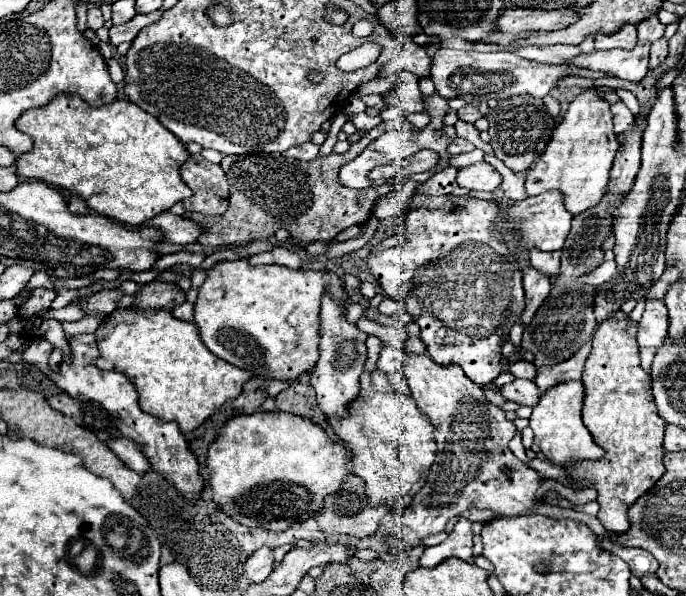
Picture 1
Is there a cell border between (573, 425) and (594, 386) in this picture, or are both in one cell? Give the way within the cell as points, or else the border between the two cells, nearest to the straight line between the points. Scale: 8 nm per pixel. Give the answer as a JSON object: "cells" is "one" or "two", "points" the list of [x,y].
{"cells":"two","points":[[604,451],[593,440],[592,434],[589,432],[589,429],[585,426],[584,419],[582,419],[582,409],[585,399],[585,385],[582,381]]}

